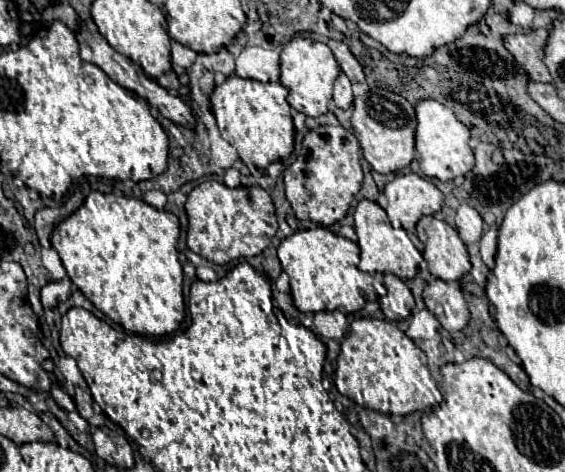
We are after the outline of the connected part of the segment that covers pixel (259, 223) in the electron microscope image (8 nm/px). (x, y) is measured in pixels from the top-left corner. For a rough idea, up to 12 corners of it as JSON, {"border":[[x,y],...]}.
{"border":[[203,181],[187,247],[217,265],[259,255],[277,233],[261,187]]}

